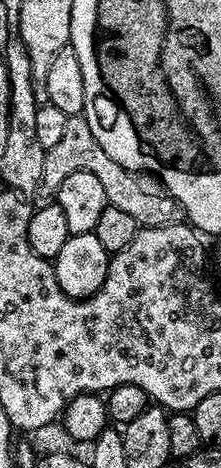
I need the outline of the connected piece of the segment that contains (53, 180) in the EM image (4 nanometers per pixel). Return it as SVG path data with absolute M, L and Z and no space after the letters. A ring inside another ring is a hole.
M85 115L68 116L68 123L60 134L59 140L42 153L42 169L40 182L36 186L34 207L43 208L55 203L60 185L68 174L87 172L96 174L100 182L104 182L104 194L107 204L124 210L131 218L136 218L138 225L144 228L159 228L165 224L176 224L183 219L182 206L172 193L168 192L161 180L149 174L129 172L120 162L114 161L96 142L96 134L92 134L92 126L88 126Z

